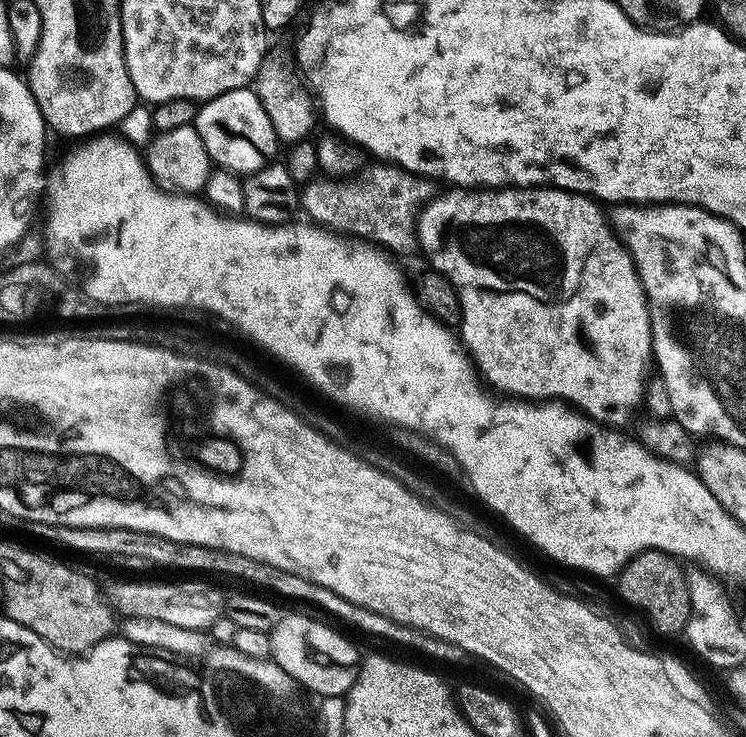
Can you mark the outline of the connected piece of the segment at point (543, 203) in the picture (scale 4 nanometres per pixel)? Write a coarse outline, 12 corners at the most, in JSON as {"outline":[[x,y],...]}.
{"outline":[[452,186],[416,217],[512,398],[624,426],[652,313],[593,197]]}

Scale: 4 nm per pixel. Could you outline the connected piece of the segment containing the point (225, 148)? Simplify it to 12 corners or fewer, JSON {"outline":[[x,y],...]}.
{"outline":[[251,87],[203,101],[194,126],[213,165],[251,174],[277,159]]}

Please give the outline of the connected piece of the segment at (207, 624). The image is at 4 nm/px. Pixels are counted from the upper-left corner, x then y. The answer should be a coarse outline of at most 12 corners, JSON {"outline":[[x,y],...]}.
{"outline":[[204,582],[104,584],[104,599],[138,617],[209,631],[228,608]]}

